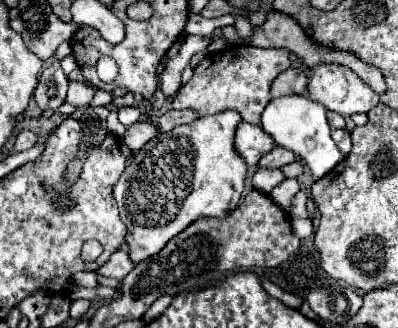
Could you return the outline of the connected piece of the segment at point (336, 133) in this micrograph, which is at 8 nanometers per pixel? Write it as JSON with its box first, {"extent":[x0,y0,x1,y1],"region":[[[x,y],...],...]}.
{"extent":[332,129,352,155],"region":[[[332,129],[332,139],[336,141],[336,145],[340,147],[340,151],[344,155],[348,155],[352,151],[352,137],[350,137],[350,131],[346,129]]]}

